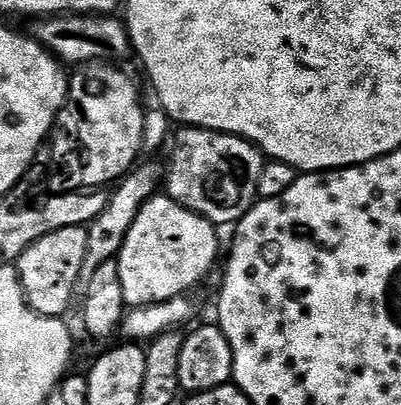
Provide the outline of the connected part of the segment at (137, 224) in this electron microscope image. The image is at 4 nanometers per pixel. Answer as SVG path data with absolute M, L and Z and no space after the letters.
M157 193L148 199L134 217L118 256L125 304L129 308L149 307L187 296L188 290L198 286L216 263L220 251L216 231L211 221L178 205L167 194Z

